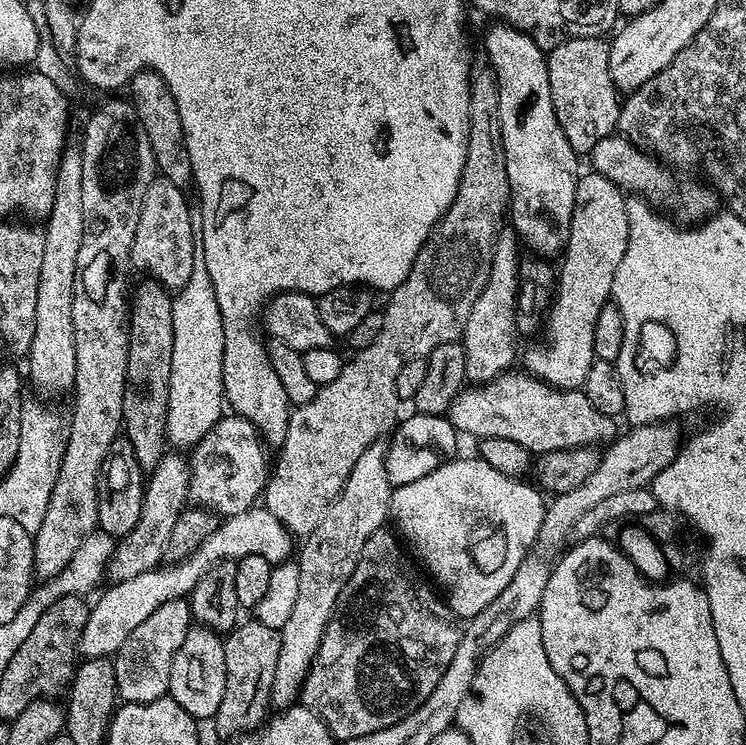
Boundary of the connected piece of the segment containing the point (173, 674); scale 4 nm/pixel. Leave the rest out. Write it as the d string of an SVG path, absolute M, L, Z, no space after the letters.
M203 626L189 627L186 638L182 638L182 646L178 654L174 654L174 662L170 666L170 686L168 695L186 714L190 714L198 722L211 721L215 717L218 705L222 702L222 694L226 694L226 654L224 641L211 628Z

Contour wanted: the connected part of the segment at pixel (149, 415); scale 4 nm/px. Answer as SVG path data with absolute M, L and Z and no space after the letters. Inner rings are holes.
M151 278L144 279L130 300L128 323L127 380L123 388L124 438L134 449L139 468L150 474L168 448L165 430L168 417L171 355L174 350L171 293Z

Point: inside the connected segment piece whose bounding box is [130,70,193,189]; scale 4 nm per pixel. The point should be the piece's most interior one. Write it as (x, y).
(155, 107)

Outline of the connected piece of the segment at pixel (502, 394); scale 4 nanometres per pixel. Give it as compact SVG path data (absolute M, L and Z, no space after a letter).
M509 370L489 384L465 387L446 413L457 433L475 438L510 438L526 451L539 454L550 450L603 445L616 439L617 421L590 406L583 391L554 390L524 370Z

